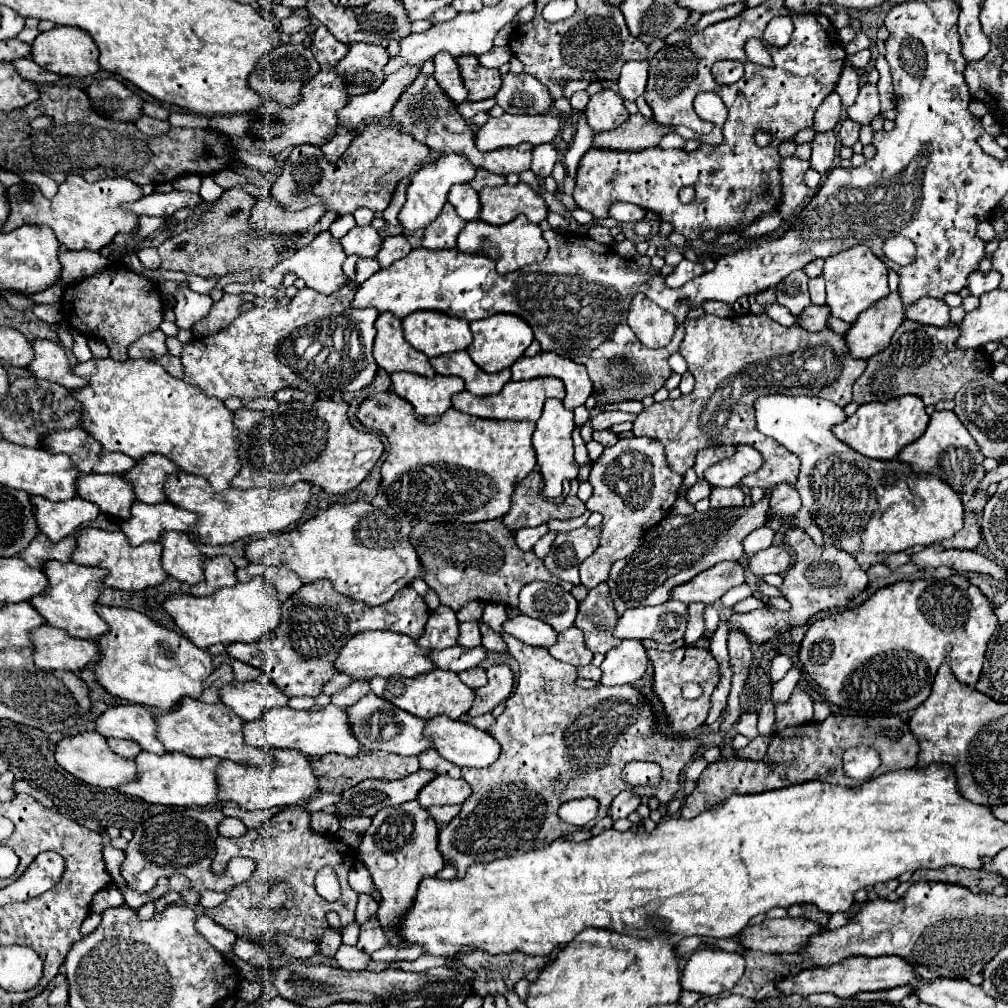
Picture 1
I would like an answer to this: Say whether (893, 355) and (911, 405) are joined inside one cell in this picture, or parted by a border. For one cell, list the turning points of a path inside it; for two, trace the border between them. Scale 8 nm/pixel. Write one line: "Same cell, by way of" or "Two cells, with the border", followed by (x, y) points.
Two cells, with the border (859, 405), (867, 404), (868, 402), (888, 402), (888, 400), (893, 400), (906, 394), (913, 394), (922, 398), (925, 407)

